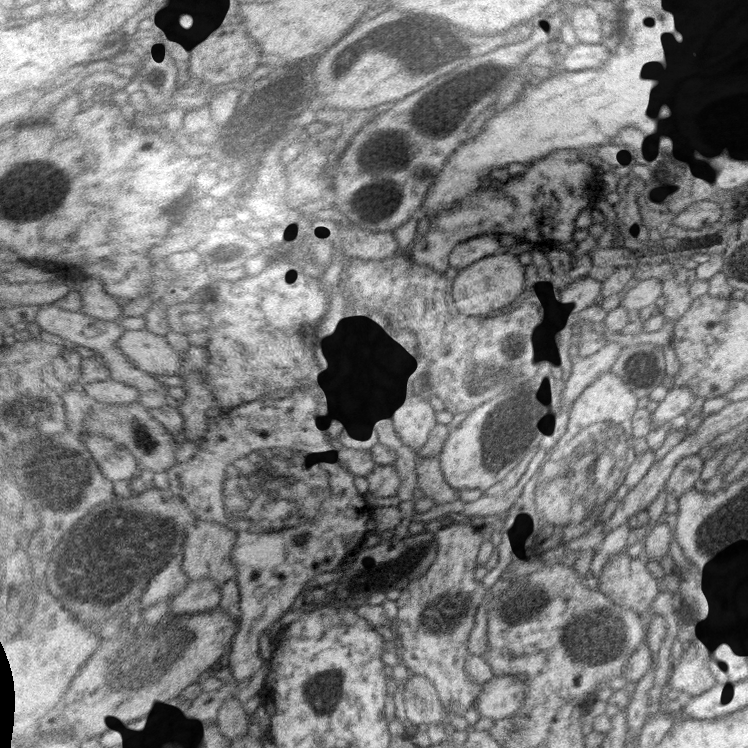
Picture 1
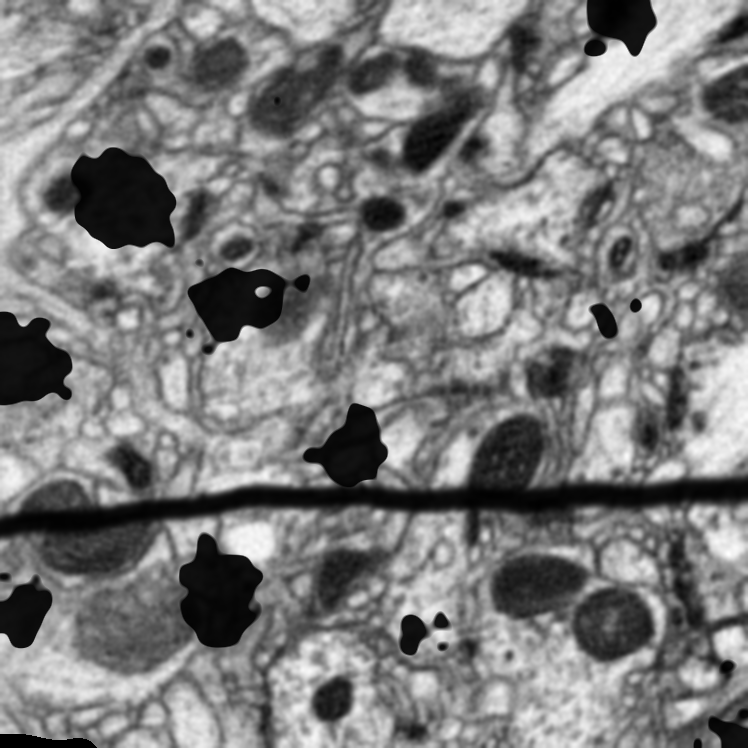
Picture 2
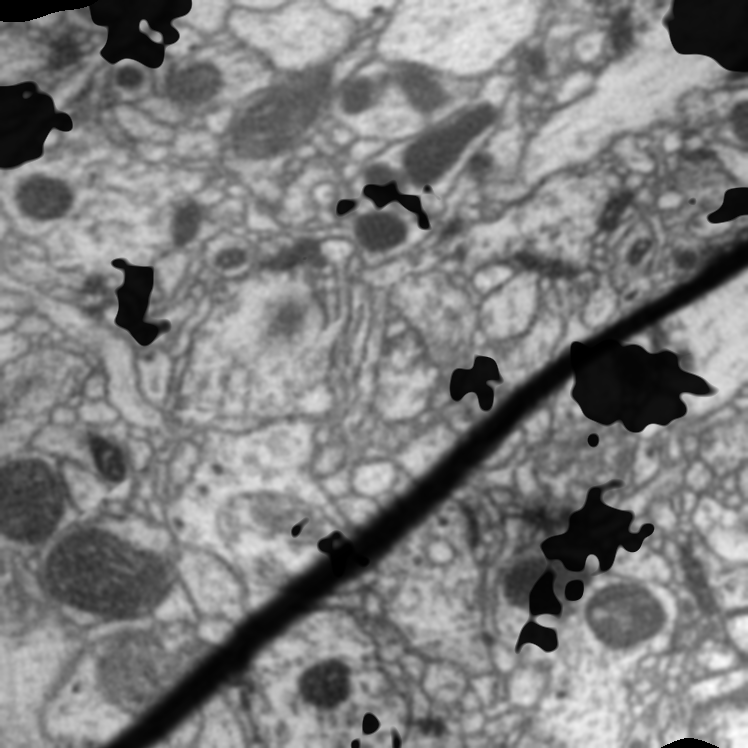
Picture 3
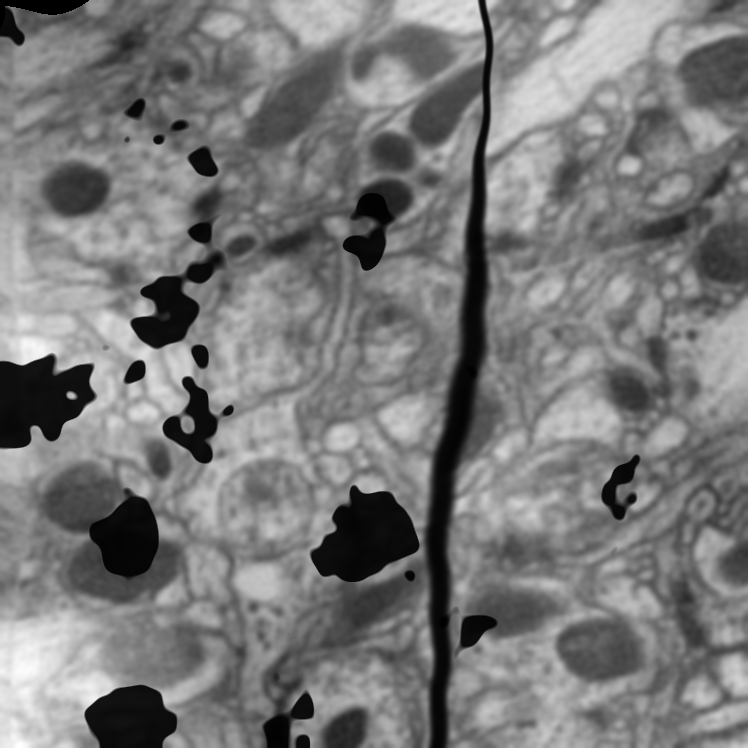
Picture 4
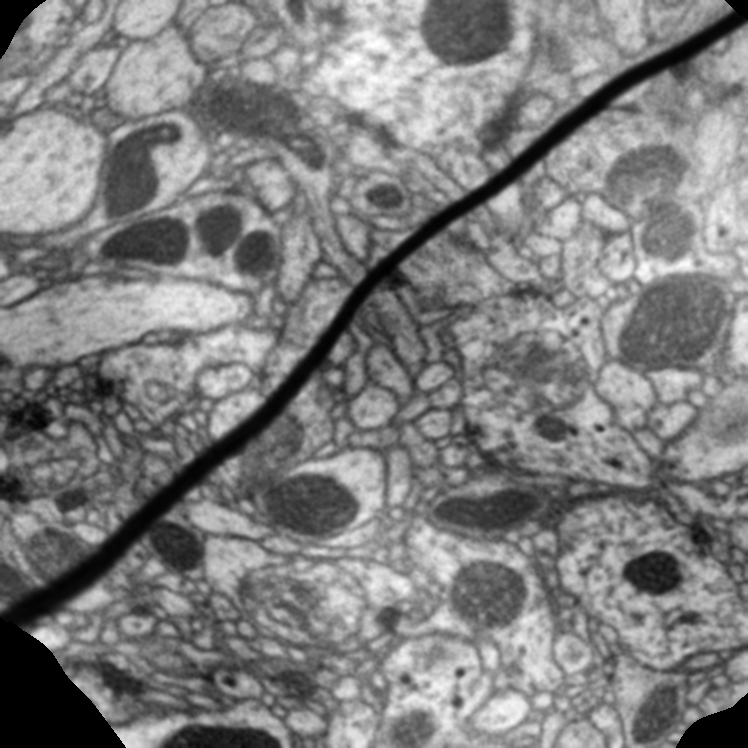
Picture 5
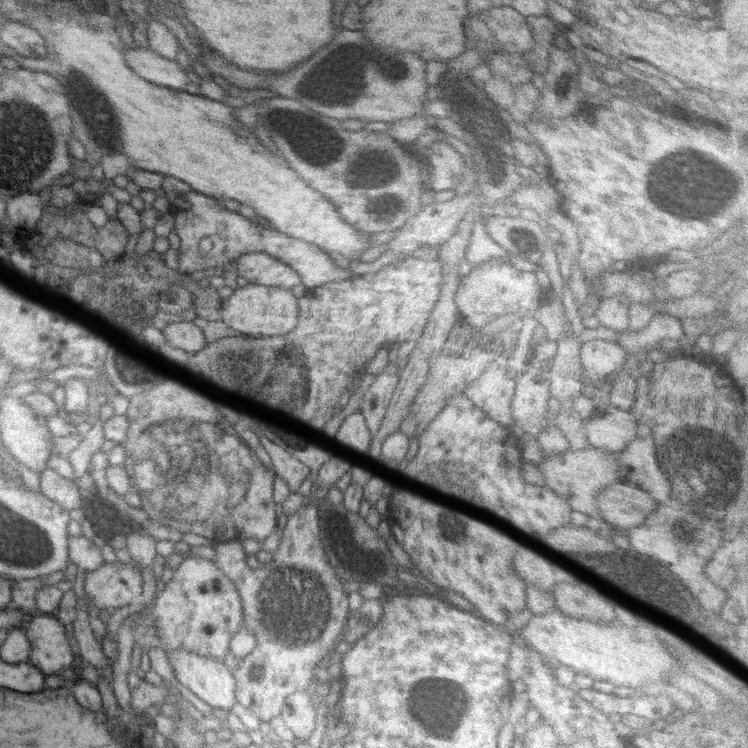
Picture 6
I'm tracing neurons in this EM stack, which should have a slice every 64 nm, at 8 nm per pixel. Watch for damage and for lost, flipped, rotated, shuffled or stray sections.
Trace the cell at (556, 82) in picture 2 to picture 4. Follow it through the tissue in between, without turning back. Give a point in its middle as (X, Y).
(560, 28)

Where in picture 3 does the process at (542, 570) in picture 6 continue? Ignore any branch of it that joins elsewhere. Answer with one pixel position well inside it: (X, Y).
(212, 583)

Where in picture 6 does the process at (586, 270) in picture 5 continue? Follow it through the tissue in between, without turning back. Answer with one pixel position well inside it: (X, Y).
(572, 476)

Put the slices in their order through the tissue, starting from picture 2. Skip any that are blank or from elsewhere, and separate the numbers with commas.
2, 3, 4, 1, 5, 6

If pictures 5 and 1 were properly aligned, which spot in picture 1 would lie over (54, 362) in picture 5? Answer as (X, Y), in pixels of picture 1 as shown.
(609, 138)

